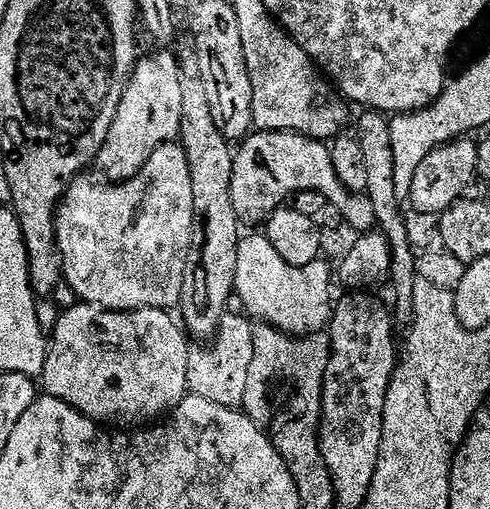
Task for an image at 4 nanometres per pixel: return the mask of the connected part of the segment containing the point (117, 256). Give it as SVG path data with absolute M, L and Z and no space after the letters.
M168 143L161 146L143 165L143 170L129 181L122 183L102 183L86 181L86 176L80 175L67 187L66 193L61 198L61 204L57 209L55 231L59 240L59 247L64 255L64 267L66 280L71 280L71 285L80 293L84 302L96 307L102 307L108 311L130 311L132 309L165 309L170 310L183 297L183 288L188 288L189 278L193 273L193 261L191 265L191 252L197 249L197 233L195 237L195 213L197 217L197 196L194 191L194 179L190 175L190 161L187 158L187 150L179 143Z

